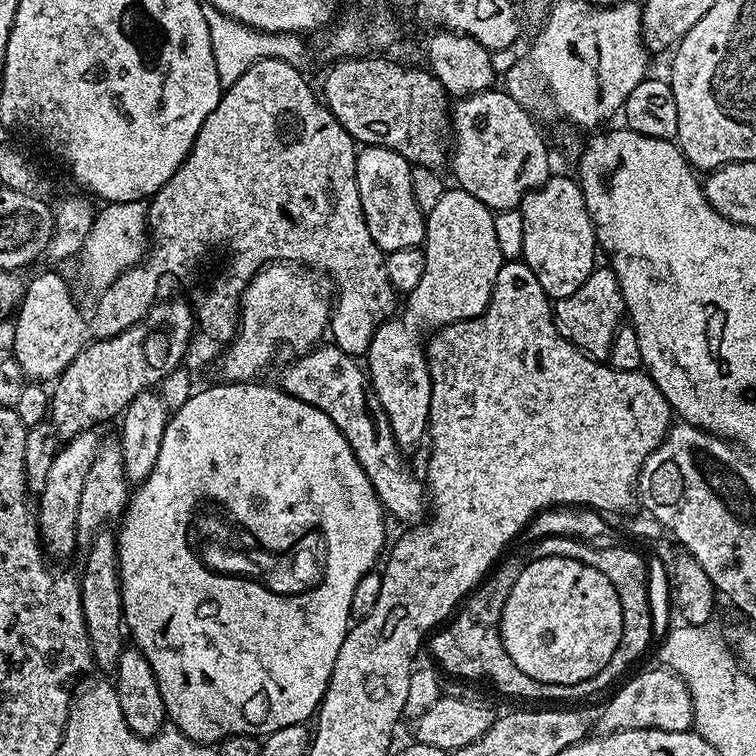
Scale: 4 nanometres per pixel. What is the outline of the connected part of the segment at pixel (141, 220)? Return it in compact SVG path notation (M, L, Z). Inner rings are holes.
M145 201L105 203L96 214L96 220L90 226L90 234L82 249L84 272L96 290L102 290L114 278L118 278L133 267L136 259L150 244L148 235L148 205Z

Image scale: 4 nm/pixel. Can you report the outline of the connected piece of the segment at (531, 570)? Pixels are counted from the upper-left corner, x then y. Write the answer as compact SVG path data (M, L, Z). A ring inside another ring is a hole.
M540 554L535 558L537 560L529 559L525 563L518 582L514 582L514 590L510 590L510 598L506 598L506 606L502 606L502 646L506 646L506 654L510 654L514 666L518 666L522 674L530 674L532 680L543 684L586 682L586 678L598 675L618 650L624 625L618 590L614 590L602 570L594 570L594 566L586 566L581 560L555 554Z

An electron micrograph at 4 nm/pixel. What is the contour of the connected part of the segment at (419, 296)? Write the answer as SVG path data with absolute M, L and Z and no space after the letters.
M459 186L449 187L442 194L438 206L426 214L424 221L424 243L426 270L422 282L407 293L408 309L404 316L389 318L377 328L366 353L366 375L370 381L376 401L384 408L386 418L392 427L392 436L401 449L409 450L415 444L425 443L428 435L428 415L432 397L432 375L428 373L428 354L426 351L426 332L420 327L435 330L444 328L459 320L472 320L481 316L492 300L492 291L498 278L500 265L505 263L504 255L498 250L498 238L494 235L494 213L474 194L466 194Z

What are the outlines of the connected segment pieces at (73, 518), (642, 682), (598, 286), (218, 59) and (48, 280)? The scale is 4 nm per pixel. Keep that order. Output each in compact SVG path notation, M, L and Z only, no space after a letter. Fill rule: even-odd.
M96 430L83 432L57 447L54 462L50 462L50 470L46 474L46 486L42 486L38 493L37 500L40 501L35 501L40 547L44 549L45 557L53 561L64 560L71 552L77 551L78 506L82 503L82 486L86 486L86 474L90 474L90 466L94 464L94 458L102 447L102 439L100 440L98 433Z
M655 667L649 672L640 672L637 676L629 675L611 693L611 695L613 694L612 701L605 706L604 713L600 716L601 729L599 728L599 731L601 733L642 730L643 728L666 730L667 732L686 732L693 727L692 695L685 686L684 680L681 676L674 675L669 668Z
M608 266L593 268L590 278L586 278L586 282L582 282L582 286L574 290L574 294L555 301L554 304L556 329L575 348L601 362L607 361L612 349L612 338L616 335L617 328L621 327L625 316L620 284Z
M212 4L203 5L206 23L210 30L210 45L213 46L214 63L217 66L218 78L224 88L234 86L250 66L259 60L281 60L290 66L304 70L308 64L308 48L304 45L305 37L295 32L260 32L228 17L218 11Z
M42 272L36 275L32 280L28 280L25 283L24 293L21 296L21 301L17 307L17 311L15 313L14 319L14 342L11 349L11 355L14 356L15 360L18 362L20 367L22 367L23 374L27 379L30 379L34 382L52 382L55 381L57 376L60 376L61 373L64 372L66 366L70 364L78 356L78 354L87 347L89 342L91 341L91 336L89 334L89 324L88 319L85 316L85 313L81 313L79 308L74 304L74 300L72 298L72 294L70 292L70 288L67 282L56 272Z

